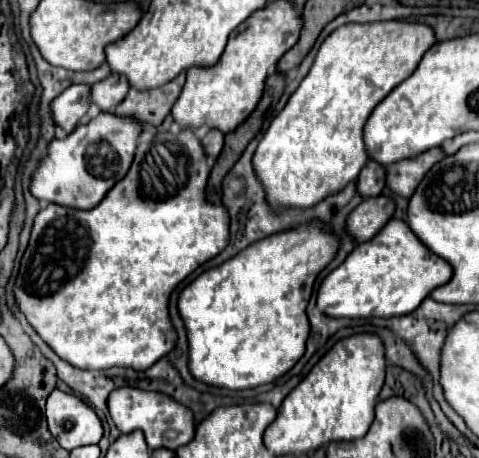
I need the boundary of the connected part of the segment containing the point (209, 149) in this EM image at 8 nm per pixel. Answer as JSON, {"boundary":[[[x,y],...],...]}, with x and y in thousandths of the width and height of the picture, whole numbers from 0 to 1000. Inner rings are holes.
{"boundary":[[[438,286],[430,290],[430,299],[422,303],[422,321],[426,321],[426,334],[434,343],[434,360],[443,360],[451,352],[451,343],[463,330],[463,317],[468,317],[463,290],[438,290]]]}

